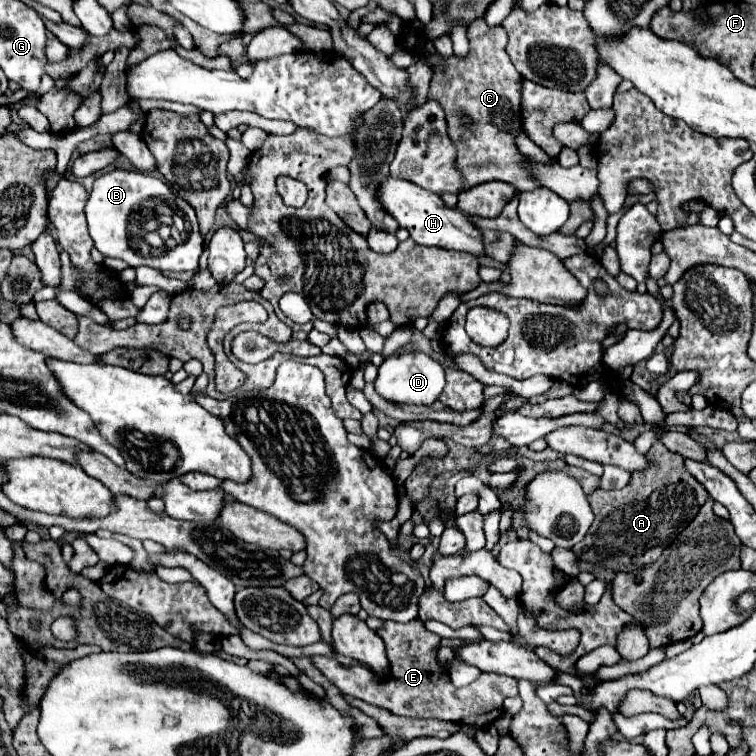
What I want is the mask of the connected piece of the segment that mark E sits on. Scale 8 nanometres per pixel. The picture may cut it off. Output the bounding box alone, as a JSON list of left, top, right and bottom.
[310,618,516,726]

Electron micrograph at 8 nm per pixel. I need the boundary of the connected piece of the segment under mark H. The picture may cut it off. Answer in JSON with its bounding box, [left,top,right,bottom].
[376,176,482,256]

